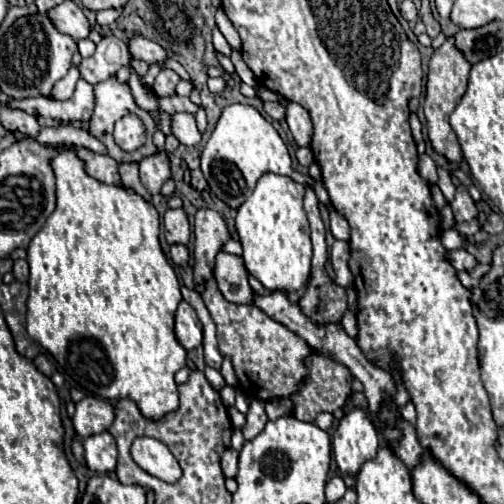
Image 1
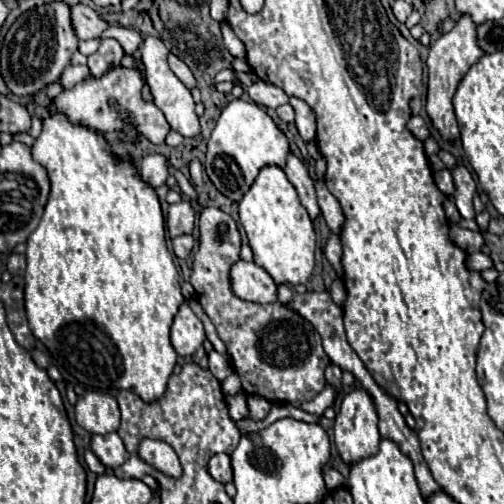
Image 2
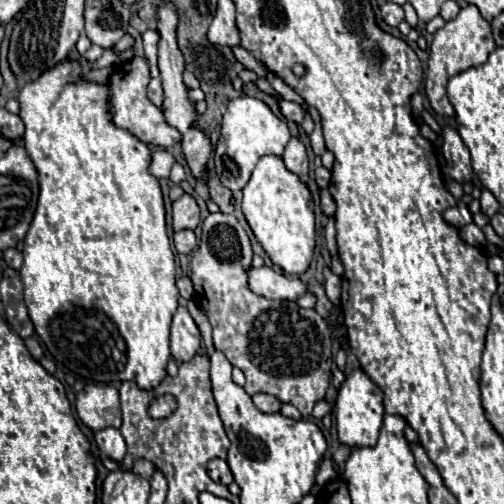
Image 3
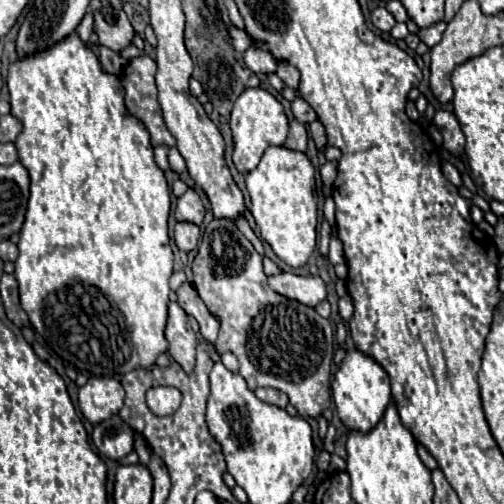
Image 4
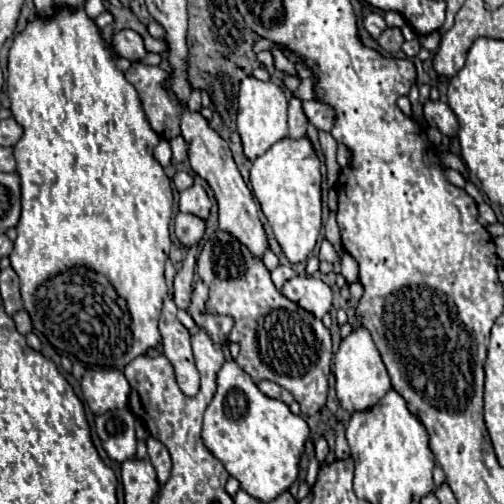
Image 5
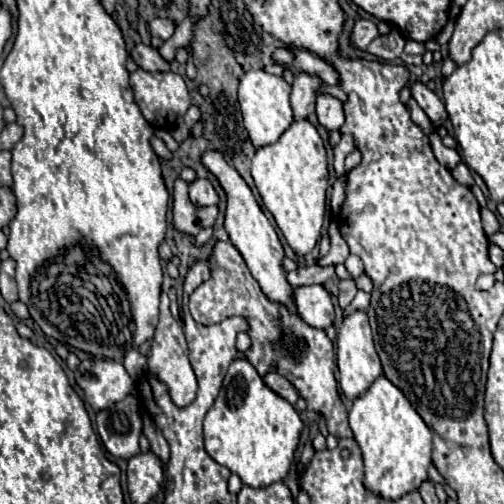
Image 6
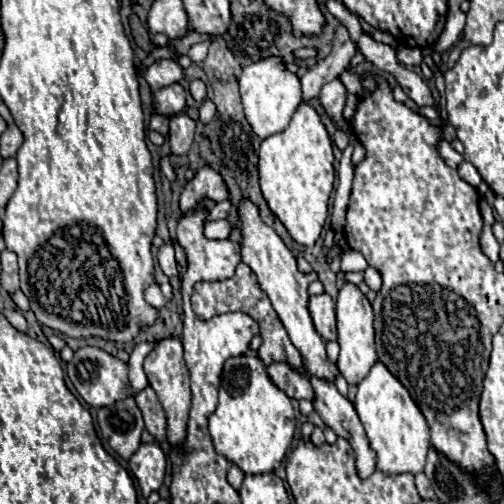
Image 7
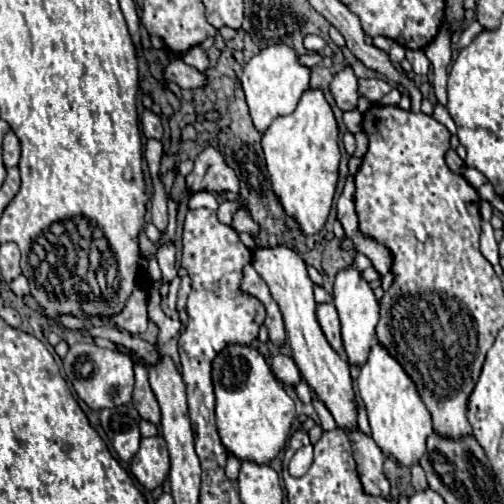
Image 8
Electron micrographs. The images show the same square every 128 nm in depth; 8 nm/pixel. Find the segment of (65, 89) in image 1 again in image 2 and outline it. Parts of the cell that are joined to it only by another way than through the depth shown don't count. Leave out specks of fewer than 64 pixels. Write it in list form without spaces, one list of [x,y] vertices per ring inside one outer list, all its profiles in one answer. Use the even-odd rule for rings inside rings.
[[[68,66],[64,72],[62,72],[62,76],[60,76],[60,84],[68,90],[68,88],[72,88],[74,84],[78,84],[78,82],[82,82],[84,78],[88,78],[88,68],[86,66]]]

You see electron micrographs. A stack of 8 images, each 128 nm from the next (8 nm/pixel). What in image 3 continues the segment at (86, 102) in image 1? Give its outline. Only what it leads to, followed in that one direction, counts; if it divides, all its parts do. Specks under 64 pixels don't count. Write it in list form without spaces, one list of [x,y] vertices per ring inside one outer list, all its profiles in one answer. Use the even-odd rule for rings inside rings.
[[[134,56],[130,62],[120,64],[114,74],[110,76],[110,92],[112,92],[112,112],[114,112],[114,124],[120,128],[126,128],[136,138],[140,138],[146,144],[158,146],[158,148],[172,148],[180,142],[180,134],[164,122],[162,110],[148,100],[148,84],[150,84],[150,64],[142,56]]]

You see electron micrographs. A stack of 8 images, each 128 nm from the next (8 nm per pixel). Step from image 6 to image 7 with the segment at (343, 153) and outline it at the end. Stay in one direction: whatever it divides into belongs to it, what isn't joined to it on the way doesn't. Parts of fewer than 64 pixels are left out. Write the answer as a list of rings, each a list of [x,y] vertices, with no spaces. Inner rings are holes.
[[[332,80],[328,84],[324,84],[322,92],[320,92],[320,102],[322,106],[326,108],[326,112],[336,120],[338,126],[342,126],[342,110],[344,110],[344,104],[346,104],[346,96],[348,96],[348,90],[346,86],[338,80]]]

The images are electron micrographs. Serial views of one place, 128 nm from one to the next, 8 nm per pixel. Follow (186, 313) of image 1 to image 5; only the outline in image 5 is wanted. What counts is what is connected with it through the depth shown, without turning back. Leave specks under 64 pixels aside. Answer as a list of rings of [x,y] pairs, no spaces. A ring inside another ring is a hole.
[[[172,298],[164,300],[162,316],[160,316],[160,334],[162,334],[162,354],[174,366],[176,382],[184,396],[196,396],[200,390],[198,370],[194,366],[190,334],[176,318],[176,304]]]

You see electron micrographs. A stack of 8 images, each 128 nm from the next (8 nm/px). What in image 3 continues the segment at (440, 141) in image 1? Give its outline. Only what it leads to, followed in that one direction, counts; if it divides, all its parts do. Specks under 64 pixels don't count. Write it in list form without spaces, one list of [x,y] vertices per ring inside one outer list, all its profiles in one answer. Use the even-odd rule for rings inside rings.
[[[468,4],[460,10],[460,14],[446,22],[444,28],[440,28],[434,34],[434,44],[430,46],[430,60],[428,60],[428,74],[426,74],[426,96],[434,108],[434,112],[444,114],[444,116],[452,116],[454,108],[446,96],[446,84],[448,78],[468,70],[472,66],[480,66],[484,64],[484,60],[488,60],[488,54],[494,50],[494,40],[492,40],[492,26],[488,20],[484,20],[478,12],[478,8],[474,4]]]

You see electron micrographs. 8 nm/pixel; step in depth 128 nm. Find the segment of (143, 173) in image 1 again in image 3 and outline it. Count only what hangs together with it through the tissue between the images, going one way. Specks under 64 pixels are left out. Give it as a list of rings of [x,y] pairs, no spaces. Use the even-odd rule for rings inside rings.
[[[156,150],[156,152],[152,152],[150,172],[152,172],[156,178],[168,178],[172,164],[174,164],[174,156],[172,156],[170,152],[166,152],[166,150]]]

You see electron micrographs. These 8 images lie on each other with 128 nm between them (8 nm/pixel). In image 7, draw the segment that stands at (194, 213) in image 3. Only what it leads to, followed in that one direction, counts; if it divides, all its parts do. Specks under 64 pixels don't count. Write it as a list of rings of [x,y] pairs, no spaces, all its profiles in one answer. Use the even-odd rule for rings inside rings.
[[[202,166],[196,176],[184,186],[178,204],[180,210],[194,210],[204,198],[222,202],[228,198],[228,188],[224,184],[224,178],[212,168],[212,166]]]

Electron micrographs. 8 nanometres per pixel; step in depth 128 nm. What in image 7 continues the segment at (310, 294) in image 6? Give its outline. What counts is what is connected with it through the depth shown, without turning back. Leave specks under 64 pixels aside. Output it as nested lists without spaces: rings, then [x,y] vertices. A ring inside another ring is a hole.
[[[320,294],[320,296],[310,296],[310,304],[308,304],[310,316],[314,320],[316,332],[326,340],[332,342],[338,338],[336,334],[336,314],[334,314],[334,300],[328,294]]]

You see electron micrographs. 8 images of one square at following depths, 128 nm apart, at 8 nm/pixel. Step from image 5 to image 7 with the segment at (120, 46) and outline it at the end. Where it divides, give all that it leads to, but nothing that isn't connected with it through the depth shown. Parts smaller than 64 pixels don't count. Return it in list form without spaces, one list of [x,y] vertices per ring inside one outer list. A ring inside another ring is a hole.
[[[156,60],[146,72],[144,78],[150,86],[150,92],[158,92],[164,86],[180,82],[184,78],[184,70],[176,60]]]

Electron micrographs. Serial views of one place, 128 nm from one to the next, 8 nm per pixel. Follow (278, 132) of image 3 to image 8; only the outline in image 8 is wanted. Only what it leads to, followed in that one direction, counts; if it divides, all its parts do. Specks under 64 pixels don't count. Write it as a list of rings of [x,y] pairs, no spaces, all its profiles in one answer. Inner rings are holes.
[[[286,44],[268,46],[260,50],[256,56],[252,56],[252,60],[244,66],[242,88],[256,130],[264,132],[276,116],[292,114],[296,110],[302,92],[308,88],[308,82],[310,82],[310,68],[300,64],[298,52],[294,48],[288,48]]]

